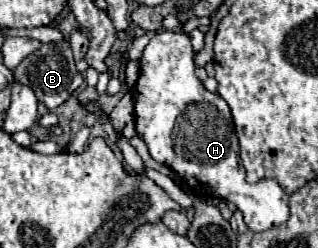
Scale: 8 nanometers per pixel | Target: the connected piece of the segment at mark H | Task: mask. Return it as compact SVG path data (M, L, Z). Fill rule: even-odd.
M162 29L146 45L136 83L134 115L138 137L146 141L152 159L176 171L192 191L234 203L252 231L268 231L288 221L288 195L276 181L262 179L254 185L246 181L230 107L218 93L206 91L196 77L194 51L186 33Z

